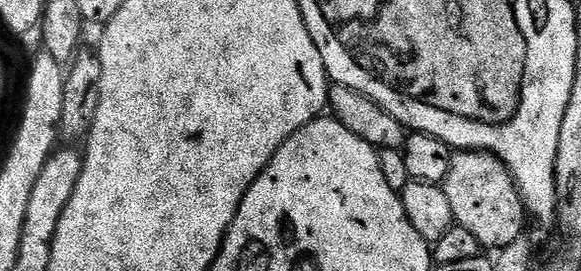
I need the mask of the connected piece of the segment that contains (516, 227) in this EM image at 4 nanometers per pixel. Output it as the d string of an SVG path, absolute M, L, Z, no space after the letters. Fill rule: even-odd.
M456 150L441 186L445 197L449 197L456 224L461 229L469 229L477 237L480 248L508 247L524 234L523 202L507 168L494 155L486 151Z

